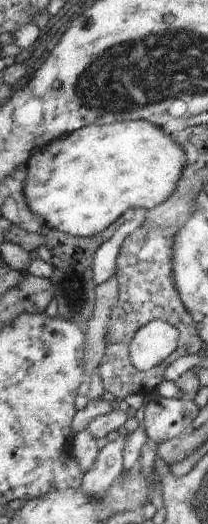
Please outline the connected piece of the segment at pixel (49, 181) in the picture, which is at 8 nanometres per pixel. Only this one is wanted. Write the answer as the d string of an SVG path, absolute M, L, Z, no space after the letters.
M128 120L103 126L86 126L54 140L54 143L48 145L44 151L38 151L36 155L32 155L28 159L28 163L26 163L27 176L23 185L28 213L26 212L24 215L26 217L36 217L44 225L74 237L95 236L97 233L103 232L107 227L110 227L127 209L153 210L156 206L163 204L173 194L177 184L179 185L179 180L188 175L187 168L185 167L186 163L186 152L183 150L183 147L170 134L166 134L162 127L149 121Z

